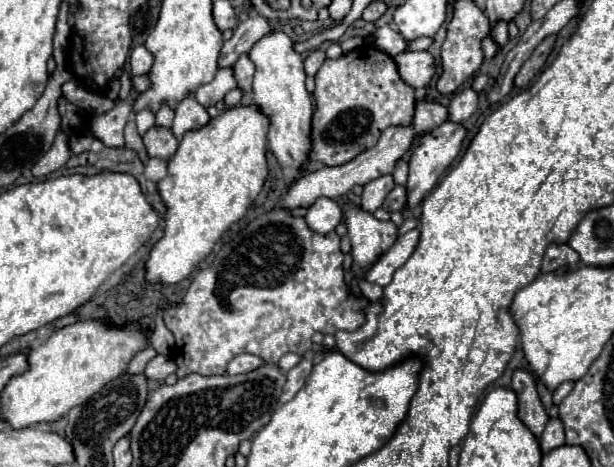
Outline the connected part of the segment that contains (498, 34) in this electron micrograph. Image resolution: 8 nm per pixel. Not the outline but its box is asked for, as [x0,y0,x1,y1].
[492,20,508,48]

